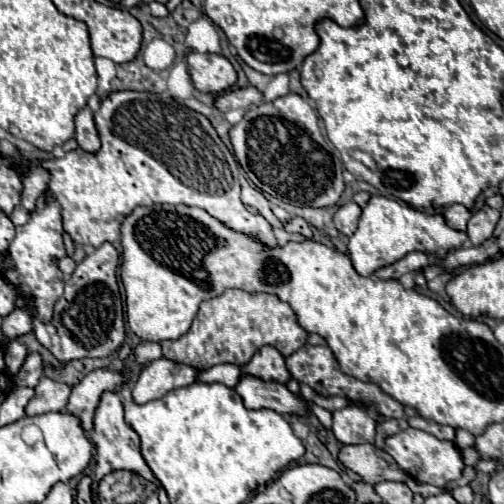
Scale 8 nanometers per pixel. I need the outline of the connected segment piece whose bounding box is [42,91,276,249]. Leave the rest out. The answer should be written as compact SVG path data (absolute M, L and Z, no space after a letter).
M116 91L100 103L94 119L102 139L102 147L98 153L86 153L82 149L76 149L66 153L66 157L62 159L48 159L42 163L42 167L46 167L52 175L48 191L62 205L64 231L72 237L74 243L100 247L106 241L118 241L122 219L128 217L136 207L168 203L200 207L216 217L220 223L224 223L228 229L244 233L260 241L264 247L274 249L276 237L270 223L262 215L250 213L240 201L240 183L238 173L232 169L232 159L228 157L230 151L204 115L176 103L168 95L156 95L146 91Z

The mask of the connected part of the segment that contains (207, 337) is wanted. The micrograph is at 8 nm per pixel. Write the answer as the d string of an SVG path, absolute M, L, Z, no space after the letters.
M226 289L222 295L208 299L200 305L200 311L190 327L190 331L176 341L162 341L164 357L174 363L184 363L198 371L220 365L234 363L244 365L252 353L264 345L272 345L282 357L292 355L308 339L308 331L298 325L296 313L288 303L282 303L270 293L248 293L242 289Z

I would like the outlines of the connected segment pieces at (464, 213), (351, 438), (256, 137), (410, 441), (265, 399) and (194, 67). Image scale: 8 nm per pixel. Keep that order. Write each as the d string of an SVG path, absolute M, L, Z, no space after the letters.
M450 205L450 207L444 207L442 211L446 223L452 227L452 229L458 229L458 231L466 231L466 223L468 223L468 217L472 215L464 205Z
M344 407L332 413L332 433L344 445L374 443L376 421L360 407Z
M288 93L286 97L278 97L272 103L252 107L244 113L244 119L230 129L230 141L234 147L234 155L246 175L260 191L268 193L270 197L296 207L332 207L338 203L344 191L340 153L332 149L332 143L324 137L316 117L316 109L300 95Z
M408 427L406 431L388 437L384 451L388 455L394 457L394 461L416 481L424 481L424 483L432 483L432 485L446 485L448 481L460 479L462 471L464 471L464 463L460 457L460 451L456 449L456 445L452 441L440 441L434 435L420 431L420 429L412 429Z
M242 375L234 391L240 395L246 409L272 409L276 413L306 413L302 397L292 395L286 385L276 381L262 381L252 375Z
M192 51L186 59L192 83L202 93L220 95L236 83L236 71L222 55Z

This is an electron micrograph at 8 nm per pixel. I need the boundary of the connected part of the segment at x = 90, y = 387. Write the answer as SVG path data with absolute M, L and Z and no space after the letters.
M96 369L90 375L86 375L76 387L72 387L70 399L66 403L66 413L78 417L80 427L84 433L92 433L92 417L96 411L96 405L100 401L102 391L116 391L120 383L124 383L126 377L122 373L112 373L108 369Z

